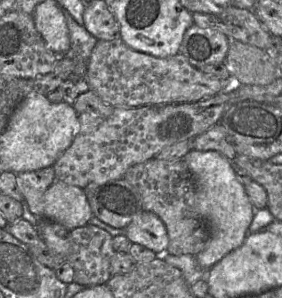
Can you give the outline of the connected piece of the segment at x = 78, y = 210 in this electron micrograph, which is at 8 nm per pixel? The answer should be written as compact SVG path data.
M55 180L43 195L43 217L68 231L89 224L93 216L84 189Z

